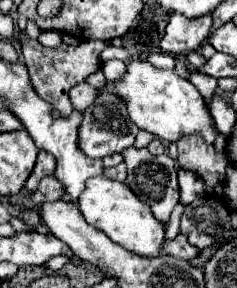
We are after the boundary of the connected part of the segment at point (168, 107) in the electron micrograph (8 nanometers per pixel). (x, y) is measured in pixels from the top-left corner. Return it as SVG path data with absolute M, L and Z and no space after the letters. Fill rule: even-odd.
M129 60L125 76L117 82L107 84L107 88L127 104L129 116L137 124L137 128L153 134L155 138L177 142L179 136L201 132L207 144L215 142L215 122L209 114L209 108L203 104L199 90L173 70L159 70L147 60Z

